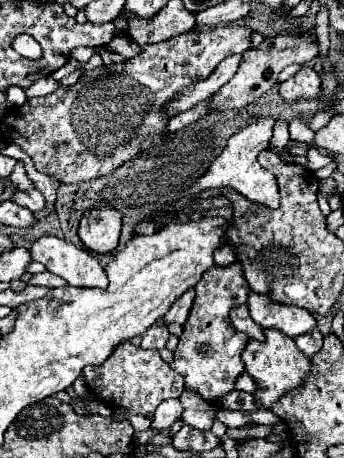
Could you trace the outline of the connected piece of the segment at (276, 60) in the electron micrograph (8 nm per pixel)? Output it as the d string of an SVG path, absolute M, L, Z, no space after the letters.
M293 35L265 37L257 49L249 49L247 53L243 53L243 61L239 65L239 71L233 75L233 79L227 85L223 85L219 89L219 93L215 93L211 107L221 109L221 111L245 107L277 83L277 75L283 71L283 67L287 67L291 63L309 63L317 55L319 55L317 41L309 35L305 35L305 37L293 37Z

